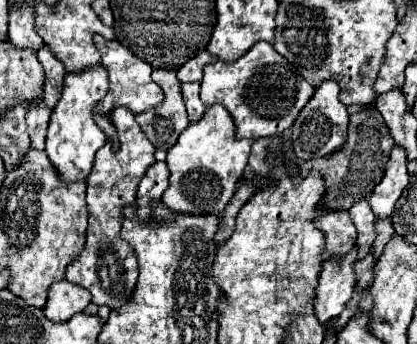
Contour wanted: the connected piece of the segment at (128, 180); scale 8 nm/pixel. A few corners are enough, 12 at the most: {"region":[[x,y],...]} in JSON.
{"region":[[126,107],[88,177],[90,225],[66,279],[110,311],[130,301],[138,261],[122,207],[156,163]]}

